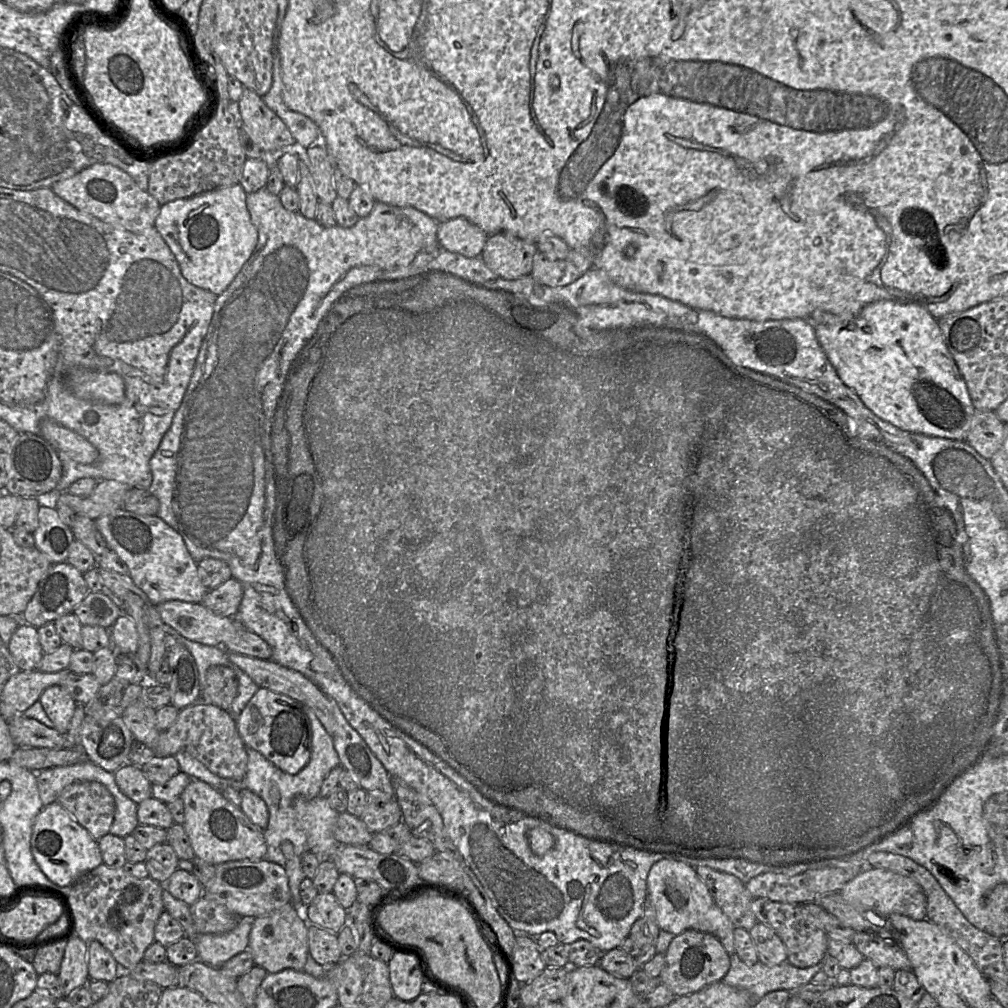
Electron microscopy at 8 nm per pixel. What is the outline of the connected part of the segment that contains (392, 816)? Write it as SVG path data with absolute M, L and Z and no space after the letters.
M382 791L367 792L367 802L362 819L368 830L374 834L386 830L402 821L401 809L394 796Z

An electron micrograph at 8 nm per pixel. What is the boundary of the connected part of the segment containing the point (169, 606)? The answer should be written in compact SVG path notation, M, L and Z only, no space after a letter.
M171 600L156 609L162 622L177 634L204 645L222 647L242 627L236 618L221 616L201 603Z

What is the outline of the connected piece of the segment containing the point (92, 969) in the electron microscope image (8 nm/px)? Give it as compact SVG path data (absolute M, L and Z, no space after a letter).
M100 942L87 944L87 965L90 980L102 980L108 983L120 976L122 966Z

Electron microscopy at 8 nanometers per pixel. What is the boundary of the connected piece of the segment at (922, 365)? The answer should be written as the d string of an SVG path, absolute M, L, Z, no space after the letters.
M879 300L866 305L854 317L839 317L826 312L818 312L807 319L811 321L816 338L840 379L859 396L864 405L873 414L904 431L966 441L975 414L975 408L971 401L966 383L943 340L938 320L934 318L924 306L914 302Z

